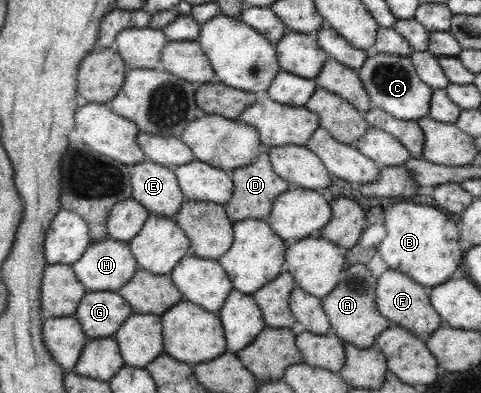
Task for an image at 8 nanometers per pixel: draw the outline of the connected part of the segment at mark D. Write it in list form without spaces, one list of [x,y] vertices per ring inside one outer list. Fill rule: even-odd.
[[[266,152],[260,153],[258,158],[250,165],[233,169],[228,173],[234,187],[230,199],[222,206],[224,206],[226,215],[233,222],[242,221],[246,218],[262,220],[270,213],[275,197],[280,193],[284,193],[290,187],[287,181],[274,173]]]

